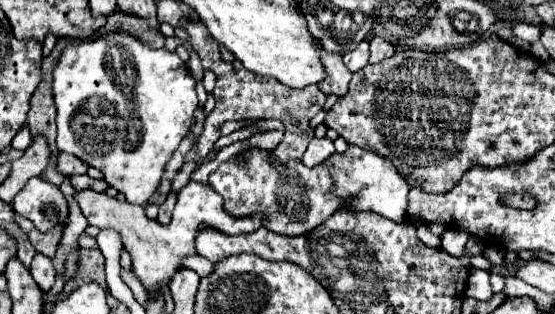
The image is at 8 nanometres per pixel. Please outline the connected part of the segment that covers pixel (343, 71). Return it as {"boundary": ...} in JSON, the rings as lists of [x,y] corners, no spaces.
{"boundary":[[[316,42],[318,46],[318,54],[322,58],[322,66],[326,66],[326,78],[322,80],[320,90],[326,94],[338,94],[344,96],[348,90],[348,82],[352,78],[352,72],[344,66],[342,62],[342,54],[338,52],[328,52],[322,42]]]}

